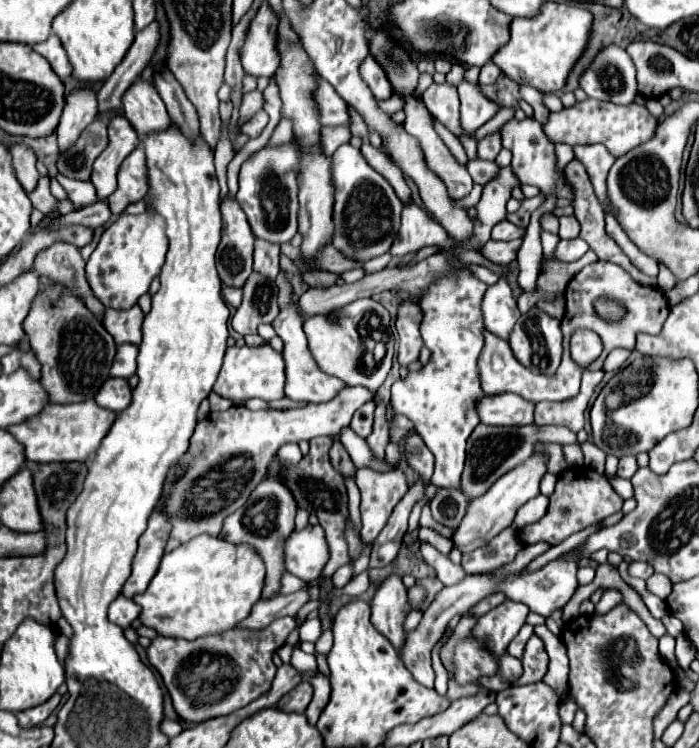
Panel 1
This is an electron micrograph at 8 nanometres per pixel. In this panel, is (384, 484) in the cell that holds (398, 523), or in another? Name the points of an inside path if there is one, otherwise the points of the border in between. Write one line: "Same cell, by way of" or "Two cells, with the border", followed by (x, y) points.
Two cells, with the border (372, 544), (382, 532), (388, 519), (392, 516), (393, 510), (409, 489)

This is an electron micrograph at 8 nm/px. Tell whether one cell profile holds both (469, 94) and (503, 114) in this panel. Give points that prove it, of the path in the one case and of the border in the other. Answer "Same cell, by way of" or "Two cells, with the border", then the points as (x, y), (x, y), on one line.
Two cells, with the border (472, 135), (482, 125), (485, 125), (492, 119), (501, 108)

